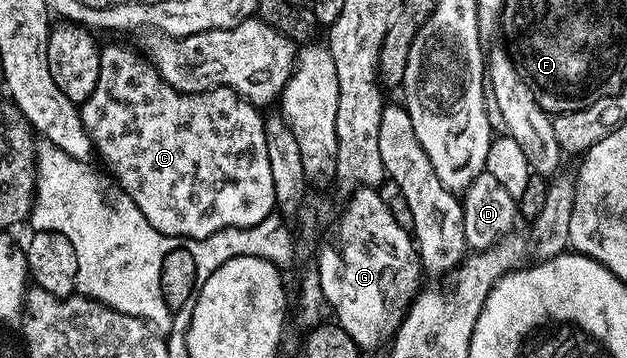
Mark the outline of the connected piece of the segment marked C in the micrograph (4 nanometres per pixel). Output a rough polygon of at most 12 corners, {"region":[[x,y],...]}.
{"region":[[104,45],[79,106],[168,237],[277,208],[265,114]]}

